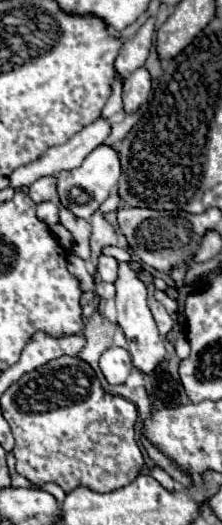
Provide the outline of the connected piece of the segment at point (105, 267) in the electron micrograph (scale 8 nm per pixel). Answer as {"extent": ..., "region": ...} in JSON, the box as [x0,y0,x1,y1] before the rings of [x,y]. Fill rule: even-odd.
{"extent":[96,255,118,283],"region":[[[100,255],[100,257],[98,257],[98,265],[96,265],[96,269],[98,269],[102,281],[114,283],[114,281],[116,281],[116,271],[118,271],[118,261],[116,261],[114,257]]]}

